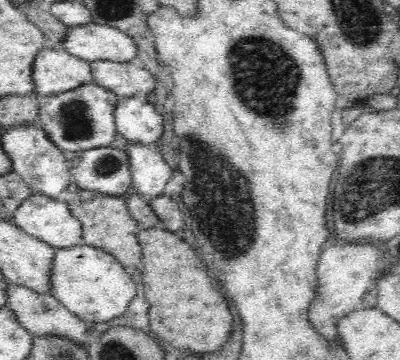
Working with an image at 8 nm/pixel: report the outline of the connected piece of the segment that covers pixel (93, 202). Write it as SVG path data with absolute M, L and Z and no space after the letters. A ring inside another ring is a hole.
M81 190L74 200L68 202L72 215L82 224L84 243L103 249L116 256L117 260L127 269L141 268L143 251L141 250L138 233L142 227L132 217L125 199L119 196L107 196L99 192Z

